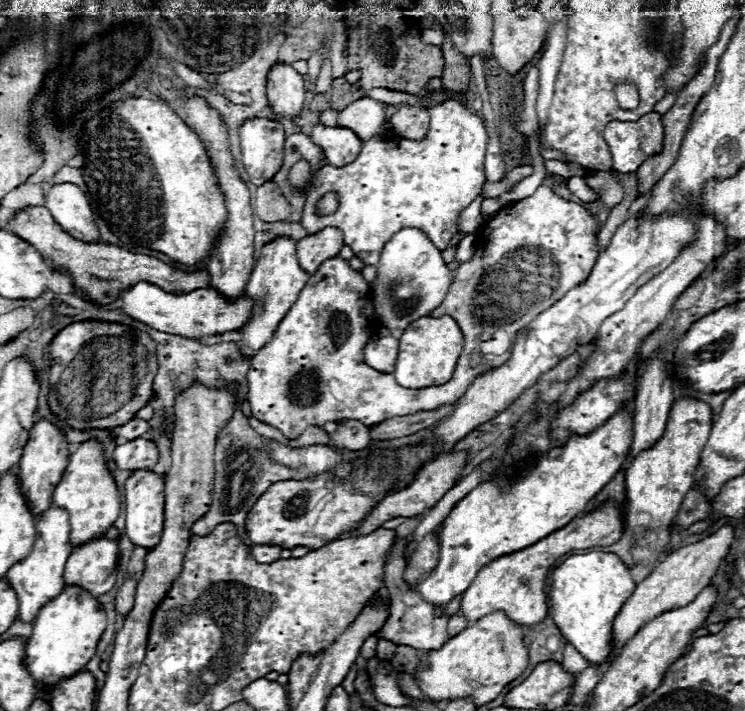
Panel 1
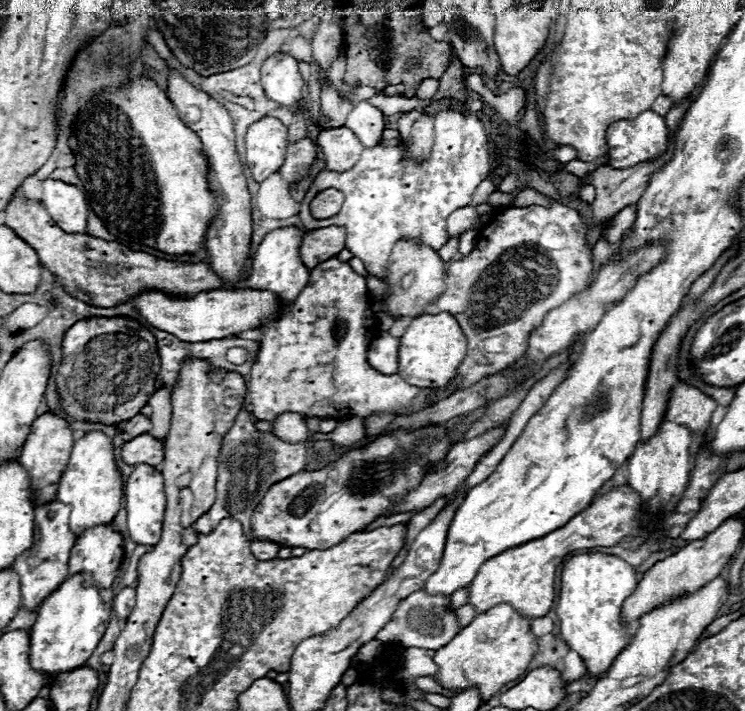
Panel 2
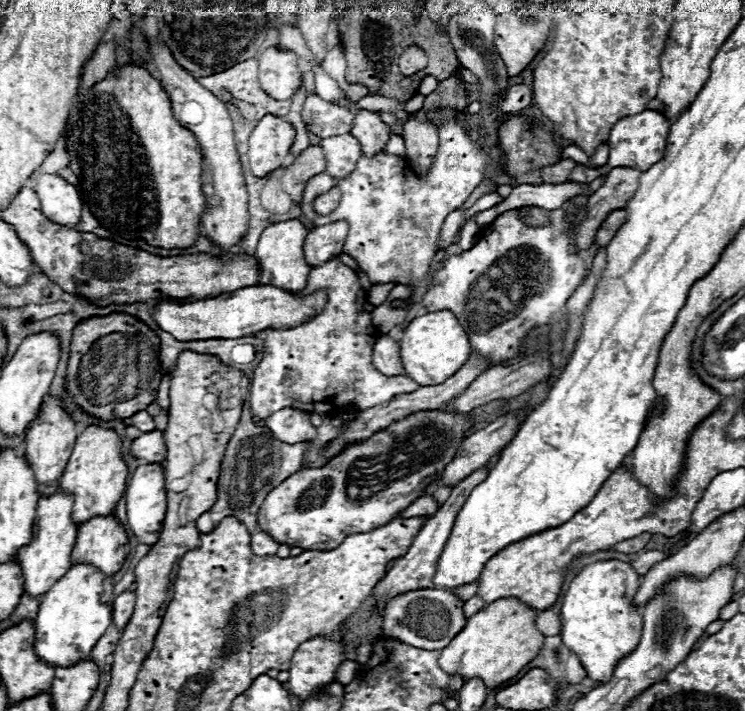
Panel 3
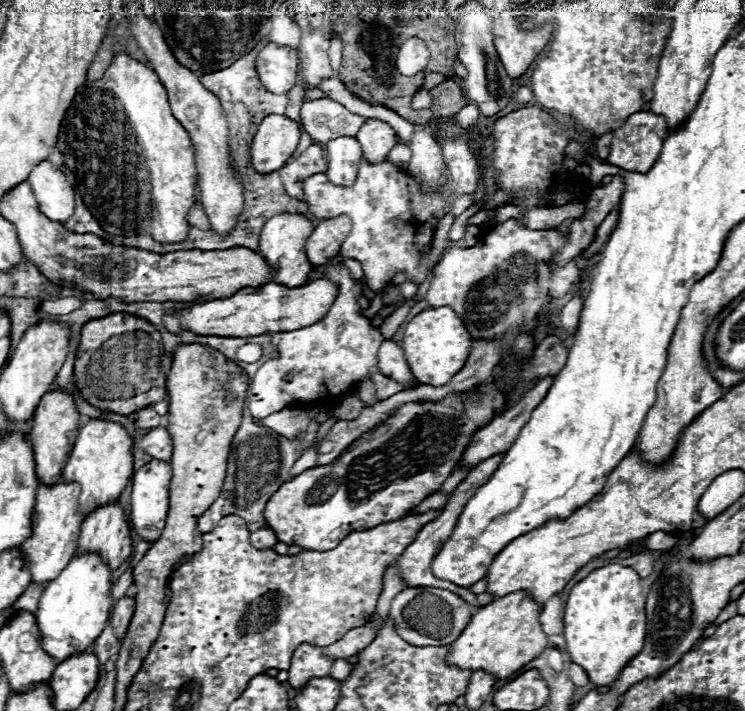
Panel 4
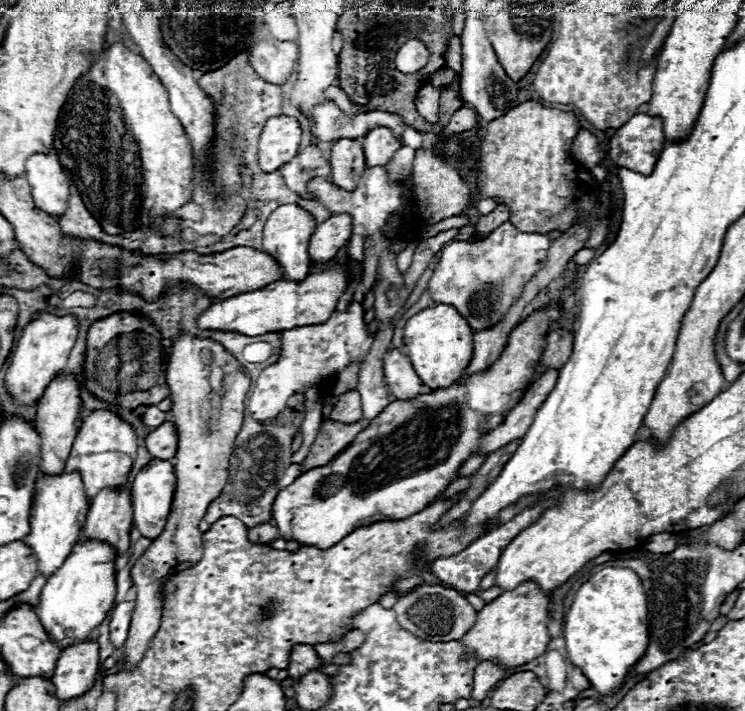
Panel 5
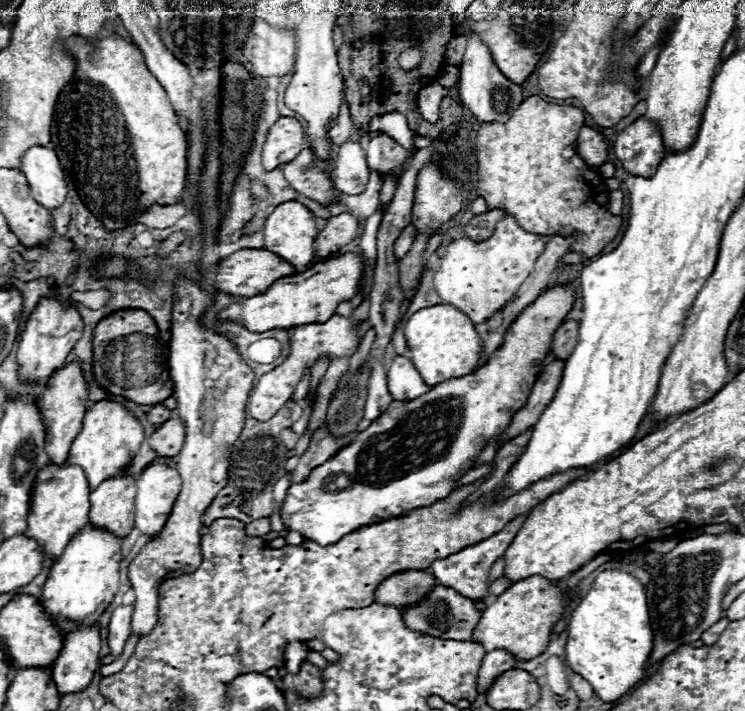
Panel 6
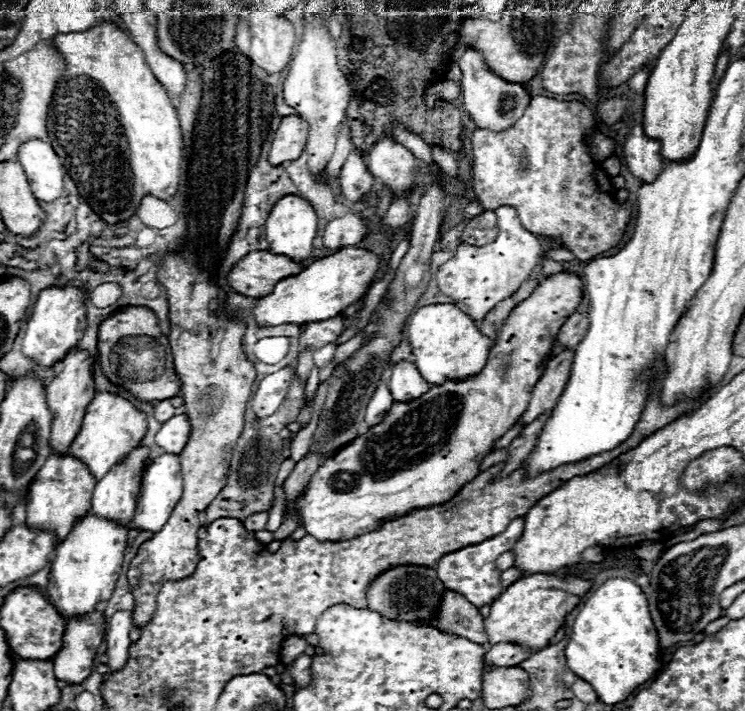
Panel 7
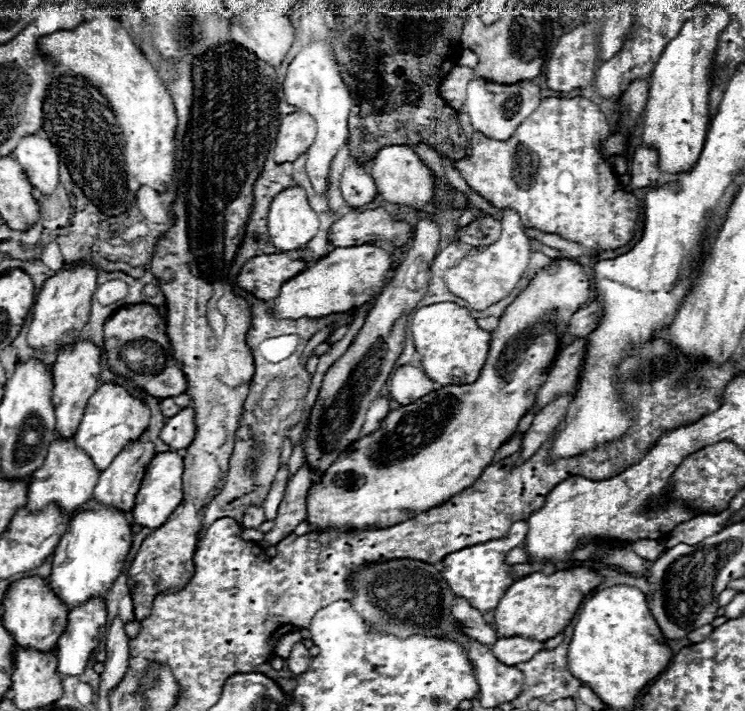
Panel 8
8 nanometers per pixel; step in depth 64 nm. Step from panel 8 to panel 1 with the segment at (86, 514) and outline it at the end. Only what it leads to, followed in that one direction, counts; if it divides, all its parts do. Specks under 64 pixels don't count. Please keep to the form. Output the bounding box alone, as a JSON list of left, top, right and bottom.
[26,586,106,690]

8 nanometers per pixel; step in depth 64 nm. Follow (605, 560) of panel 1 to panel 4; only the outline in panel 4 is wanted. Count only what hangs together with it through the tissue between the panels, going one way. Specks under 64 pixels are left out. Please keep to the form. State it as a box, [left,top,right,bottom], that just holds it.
[564,564,646,686]

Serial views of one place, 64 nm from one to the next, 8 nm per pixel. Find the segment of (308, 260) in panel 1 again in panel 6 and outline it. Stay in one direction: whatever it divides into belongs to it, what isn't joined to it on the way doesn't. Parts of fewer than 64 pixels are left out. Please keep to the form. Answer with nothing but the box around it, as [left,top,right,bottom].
[316,212,360,258]

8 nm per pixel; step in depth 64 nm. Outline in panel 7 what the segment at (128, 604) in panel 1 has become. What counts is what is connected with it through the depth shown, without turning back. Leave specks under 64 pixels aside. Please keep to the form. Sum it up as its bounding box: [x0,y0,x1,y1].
[104,610,132,678]

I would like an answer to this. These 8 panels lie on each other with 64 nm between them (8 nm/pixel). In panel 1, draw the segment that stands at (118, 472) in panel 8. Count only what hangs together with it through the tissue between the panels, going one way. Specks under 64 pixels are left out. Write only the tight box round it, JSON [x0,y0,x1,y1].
[64,536,118,598]

